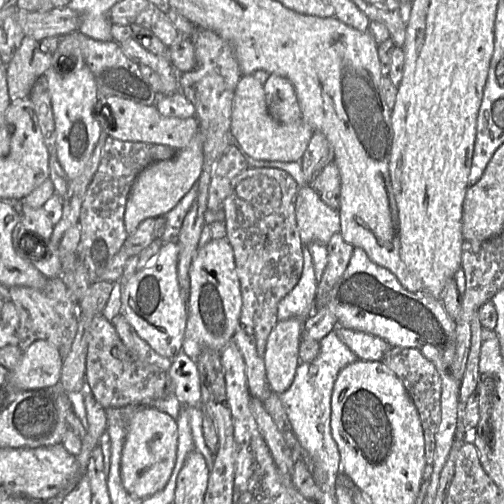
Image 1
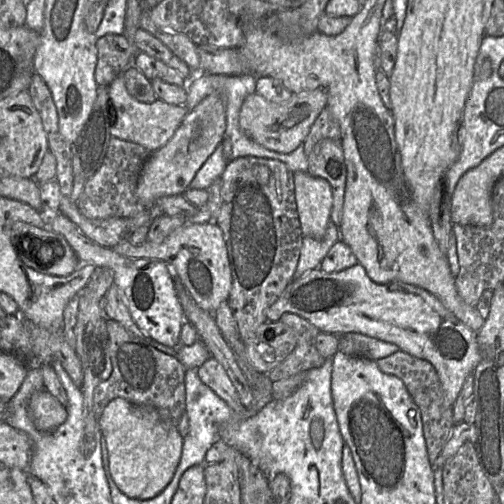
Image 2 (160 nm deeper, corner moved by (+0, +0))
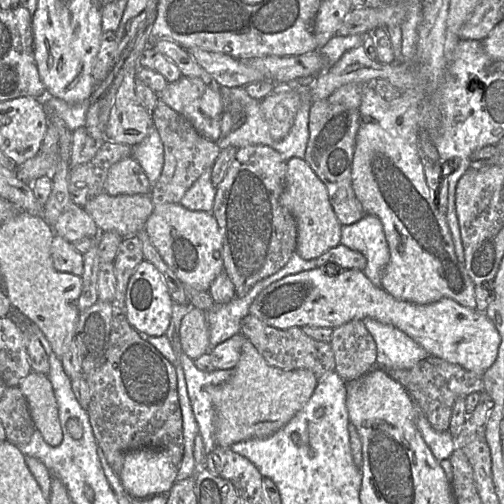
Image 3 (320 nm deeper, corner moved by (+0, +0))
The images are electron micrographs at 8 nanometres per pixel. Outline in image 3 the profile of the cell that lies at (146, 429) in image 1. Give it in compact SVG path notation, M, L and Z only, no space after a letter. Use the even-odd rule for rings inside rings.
M142 449L126 455L119 479L128 495L148 499L168 494L176 482L177 473L178 467L167 452Z

